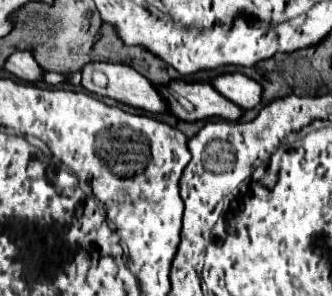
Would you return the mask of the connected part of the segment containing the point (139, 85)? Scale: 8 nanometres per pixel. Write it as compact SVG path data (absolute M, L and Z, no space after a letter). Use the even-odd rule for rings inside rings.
M89 63L85 65L83 81L81 85L95 95L101 97L111 97L119 103L125 103L135 109L143 109L149 113L167 113L167 101L161 97L161 93L155 89L153 83L149 83L141 73L137 73L129 65L121 63ZM93 71L103 71L109 79L109 85L105 89L97 87L91 79Z

